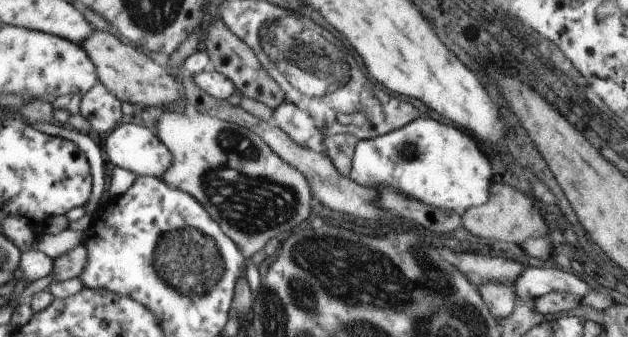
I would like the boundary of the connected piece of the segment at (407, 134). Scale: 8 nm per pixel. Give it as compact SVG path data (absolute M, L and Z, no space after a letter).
M430 116L415 119L401 129L377 136L373 139L358 140L354 149L350 176L355 183L369 188L389 187L397 193L413 197L429 207L457 211L465 215L472 207L481 207L487 203L489 197L489 183L491 183L491 167L487 157L481 153L477 143L457 129L455 125L447 125L435 121Z

